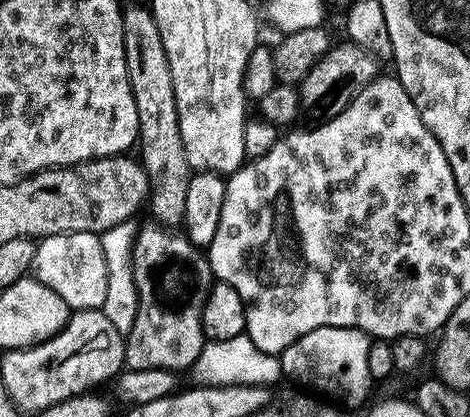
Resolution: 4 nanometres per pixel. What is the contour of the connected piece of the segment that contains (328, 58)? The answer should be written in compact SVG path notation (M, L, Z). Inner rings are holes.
M333 44L298 86L299 112L312 120L309 122L323 123L336 117L377 76L377 58L361 45L347 44Z

